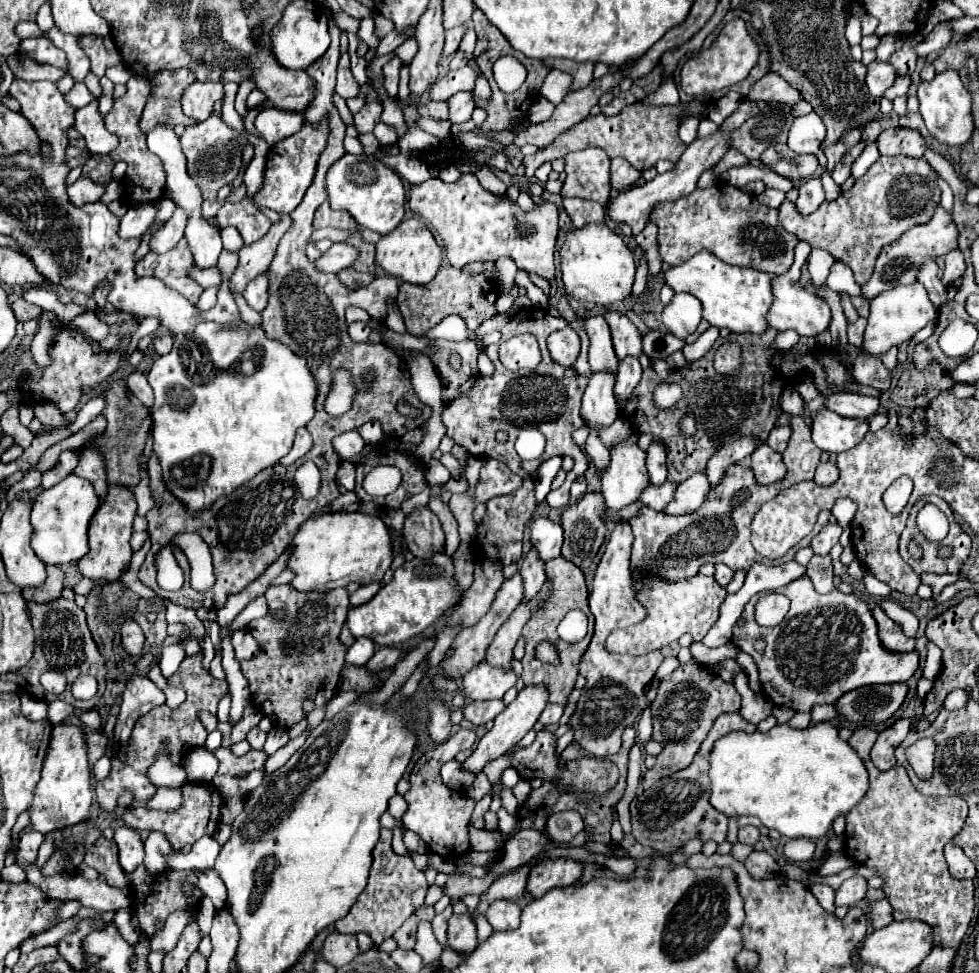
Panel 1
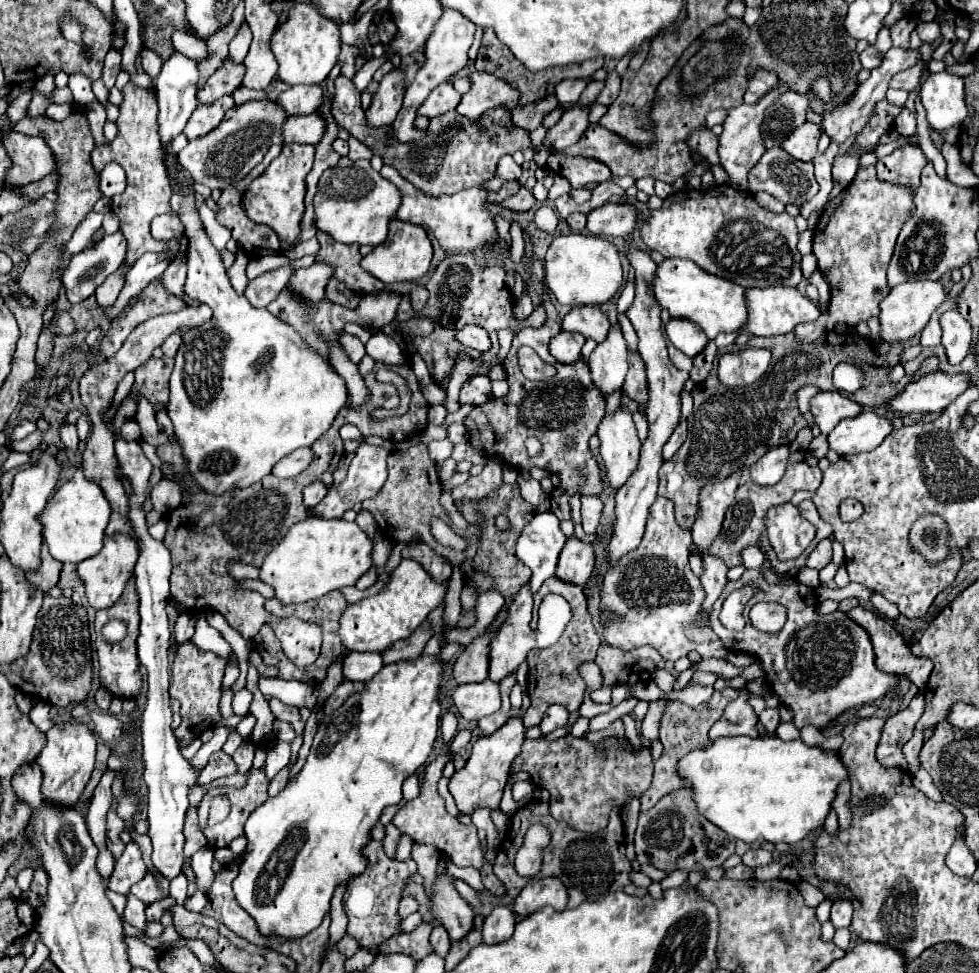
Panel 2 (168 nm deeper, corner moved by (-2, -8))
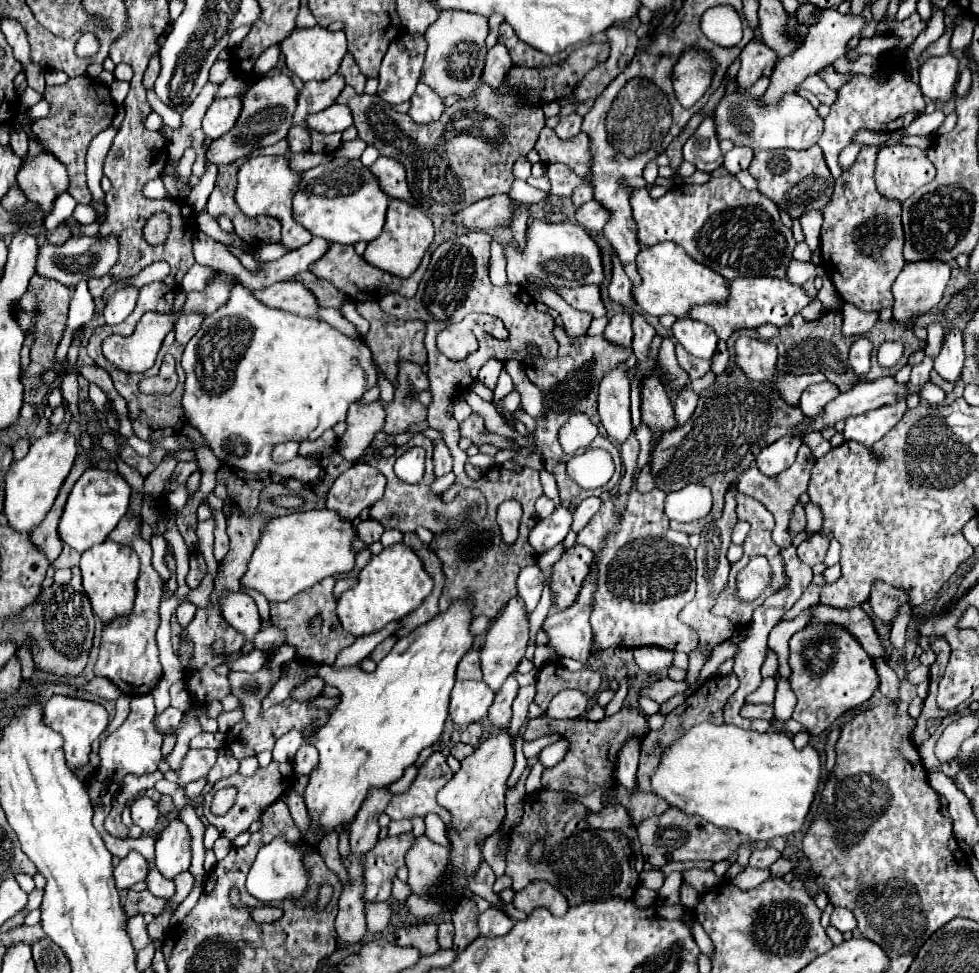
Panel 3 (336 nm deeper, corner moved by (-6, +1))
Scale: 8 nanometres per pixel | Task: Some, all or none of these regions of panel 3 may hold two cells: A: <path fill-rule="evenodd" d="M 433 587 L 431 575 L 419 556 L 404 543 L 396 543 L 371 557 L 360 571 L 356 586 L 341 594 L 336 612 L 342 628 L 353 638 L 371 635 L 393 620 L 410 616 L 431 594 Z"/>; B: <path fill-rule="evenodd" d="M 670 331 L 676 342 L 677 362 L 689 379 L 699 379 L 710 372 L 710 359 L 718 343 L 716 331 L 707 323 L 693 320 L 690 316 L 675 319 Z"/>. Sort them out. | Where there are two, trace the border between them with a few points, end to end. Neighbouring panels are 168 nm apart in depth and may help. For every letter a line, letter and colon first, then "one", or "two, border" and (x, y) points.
A: one
B: two, border (676, 343), (680, 343), (694, 355), (709, 360)

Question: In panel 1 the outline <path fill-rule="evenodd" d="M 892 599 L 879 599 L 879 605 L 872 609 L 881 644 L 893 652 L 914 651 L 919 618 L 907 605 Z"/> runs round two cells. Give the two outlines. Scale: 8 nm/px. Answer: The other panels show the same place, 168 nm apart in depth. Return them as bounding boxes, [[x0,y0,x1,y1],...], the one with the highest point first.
[[879,597,919,638],[872,606,916,653]]

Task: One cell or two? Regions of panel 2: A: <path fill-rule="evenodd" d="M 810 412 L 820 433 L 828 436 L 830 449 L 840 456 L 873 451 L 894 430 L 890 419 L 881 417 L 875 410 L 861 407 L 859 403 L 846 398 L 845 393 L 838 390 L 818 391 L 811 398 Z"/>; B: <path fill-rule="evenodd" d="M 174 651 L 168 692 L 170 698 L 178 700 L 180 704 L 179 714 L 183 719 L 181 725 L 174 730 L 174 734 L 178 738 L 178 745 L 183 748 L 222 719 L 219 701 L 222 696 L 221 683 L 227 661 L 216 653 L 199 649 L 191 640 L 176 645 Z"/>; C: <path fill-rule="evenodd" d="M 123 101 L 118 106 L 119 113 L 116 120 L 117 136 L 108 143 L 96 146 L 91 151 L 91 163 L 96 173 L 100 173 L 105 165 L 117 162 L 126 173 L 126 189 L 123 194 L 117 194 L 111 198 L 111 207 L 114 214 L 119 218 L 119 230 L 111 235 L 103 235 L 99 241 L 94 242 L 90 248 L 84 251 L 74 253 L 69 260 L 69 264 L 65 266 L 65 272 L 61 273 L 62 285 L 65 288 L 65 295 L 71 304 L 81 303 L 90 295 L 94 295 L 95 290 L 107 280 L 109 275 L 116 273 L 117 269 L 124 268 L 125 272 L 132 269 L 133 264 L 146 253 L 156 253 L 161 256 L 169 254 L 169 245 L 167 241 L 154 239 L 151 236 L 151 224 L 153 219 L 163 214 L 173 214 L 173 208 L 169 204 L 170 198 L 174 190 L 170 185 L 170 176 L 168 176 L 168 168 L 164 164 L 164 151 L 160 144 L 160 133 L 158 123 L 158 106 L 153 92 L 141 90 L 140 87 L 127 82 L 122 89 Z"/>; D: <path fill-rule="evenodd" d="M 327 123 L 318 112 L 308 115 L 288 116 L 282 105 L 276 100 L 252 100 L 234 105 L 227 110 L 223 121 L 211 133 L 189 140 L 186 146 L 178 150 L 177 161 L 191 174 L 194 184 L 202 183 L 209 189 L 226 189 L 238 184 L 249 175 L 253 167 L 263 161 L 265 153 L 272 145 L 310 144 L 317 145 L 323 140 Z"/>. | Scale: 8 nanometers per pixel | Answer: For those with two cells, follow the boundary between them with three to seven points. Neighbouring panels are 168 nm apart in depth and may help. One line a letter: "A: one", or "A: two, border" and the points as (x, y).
A: two, border (864, 409), (857, 415), (843, 418), (828, 433), (828, 436)
B: one
C: two, border (118, 231), (126, 241), (126, 253), (121, 264), (122, 267)
D: two, border (287, 115), (281, 127), (284, 143)

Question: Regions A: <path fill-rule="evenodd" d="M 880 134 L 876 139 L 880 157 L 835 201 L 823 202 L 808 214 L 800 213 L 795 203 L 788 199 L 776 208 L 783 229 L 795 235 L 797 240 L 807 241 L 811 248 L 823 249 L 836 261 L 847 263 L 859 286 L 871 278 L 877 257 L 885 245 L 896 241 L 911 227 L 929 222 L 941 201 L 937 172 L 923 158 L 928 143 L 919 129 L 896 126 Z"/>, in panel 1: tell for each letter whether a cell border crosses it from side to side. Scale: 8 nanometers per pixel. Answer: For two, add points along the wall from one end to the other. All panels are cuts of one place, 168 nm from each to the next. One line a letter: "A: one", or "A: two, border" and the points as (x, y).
A: two, border (880, 156), (908, 155), (922, 158)

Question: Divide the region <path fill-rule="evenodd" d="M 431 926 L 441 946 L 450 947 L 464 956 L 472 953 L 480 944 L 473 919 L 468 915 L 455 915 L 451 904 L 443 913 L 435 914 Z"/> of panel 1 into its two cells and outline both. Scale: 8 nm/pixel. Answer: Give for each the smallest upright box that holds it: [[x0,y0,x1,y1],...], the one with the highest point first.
[[431,904,454,946],[447,914,480,956]]

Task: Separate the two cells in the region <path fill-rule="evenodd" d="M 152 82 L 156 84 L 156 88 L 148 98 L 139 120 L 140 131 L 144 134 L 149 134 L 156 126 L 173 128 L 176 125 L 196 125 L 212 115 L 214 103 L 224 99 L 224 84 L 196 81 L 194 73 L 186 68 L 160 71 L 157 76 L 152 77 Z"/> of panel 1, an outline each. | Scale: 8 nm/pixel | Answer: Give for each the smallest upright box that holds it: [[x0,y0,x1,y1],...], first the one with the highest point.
[[139,69,198,134],[181,82,224,122]]

